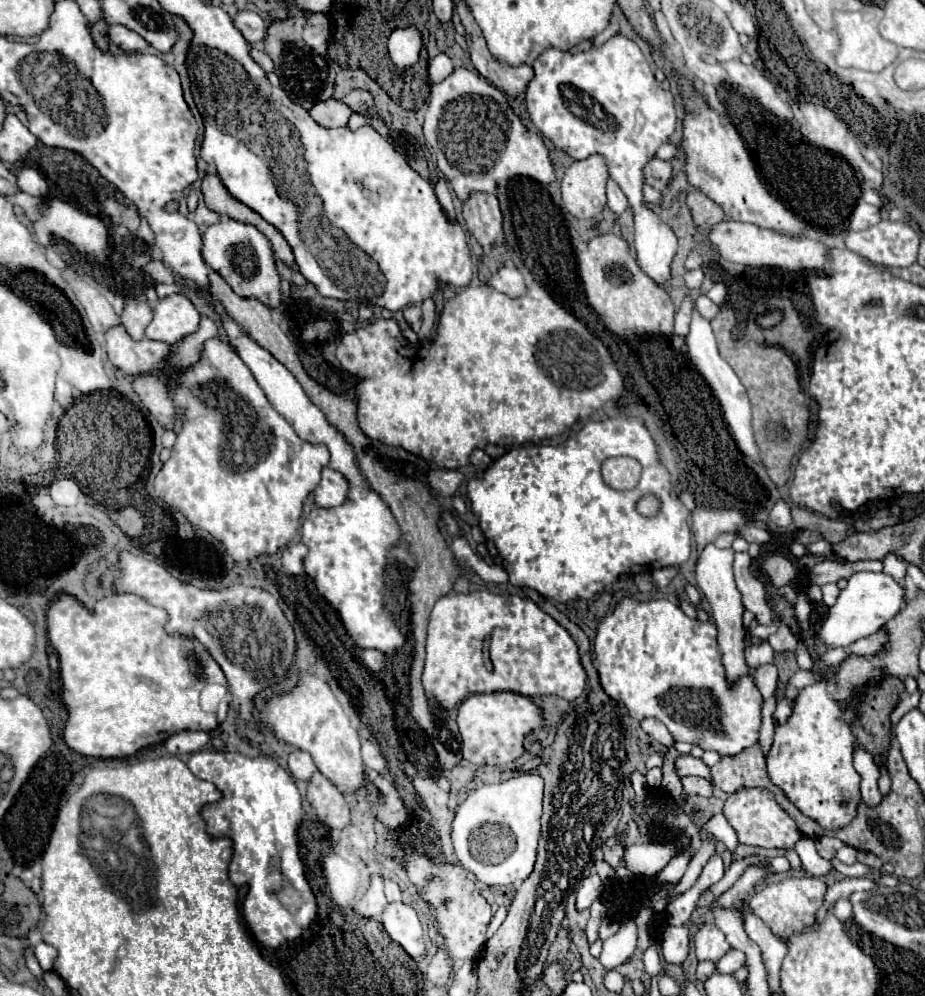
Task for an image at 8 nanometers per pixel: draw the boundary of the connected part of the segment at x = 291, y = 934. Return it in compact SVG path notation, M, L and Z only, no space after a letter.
M198 751L190 757L188 767L196 777L214 783L224 793L222 801L202 811L202 817L208 823L210 835L226 835L234 841L230 881L250 887L250 897L244 899L244 919L254 937L266 947L298 939L316 917L316 901L298 855L296 829L304 813L290 773L280 767L274 755L248 759L240 753L220 751Z

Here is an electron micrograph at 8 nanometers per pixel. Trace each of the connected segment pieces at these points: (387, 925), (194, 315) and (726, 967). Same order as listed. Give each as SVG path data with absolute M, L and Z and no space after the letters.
M388 903L382 911L382 925L388 935L398 941L404 951L412 957L422 957L426 953L424 929L416 911L406 903Z
M184 293L158 299L152 311L154 311L152 323L146 327L148 339L172 345L198 331L200 313Z
M730 949L728 953L718 961L715 970L720 971L720 973L733 974L745 965L745 960L746 957L742 952L736 949Z

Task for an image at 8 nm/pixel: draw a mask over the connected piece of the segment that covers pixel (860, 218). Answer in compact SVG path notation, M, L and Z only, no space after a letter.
M862 201L862 203L858 203L858 207L852 213L850 231L862 231L870 225L876 225L878 221L880 221L880 209Z

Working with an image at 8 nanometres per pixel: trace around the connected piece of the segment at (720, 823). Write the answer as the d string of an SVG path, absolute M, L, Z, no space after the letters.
M716 813L712 815L706 825L702 827L702 835L714 835L714 839L722 841L730 851L736 849L738 839L736 839L736 831L732 831L732 825L728 823L724 813Z

